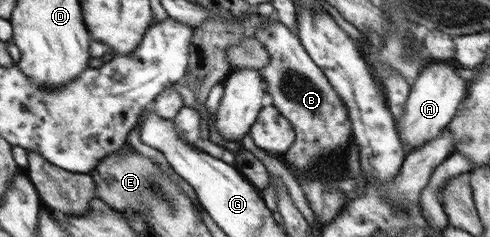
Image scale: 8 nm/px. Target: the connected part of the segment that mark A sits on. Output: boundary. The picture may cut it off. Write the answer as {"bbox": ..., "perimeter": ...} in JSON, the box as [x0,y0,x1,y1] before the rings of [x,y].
{"bbox":[396,61,468,150],"perimeter":[[[433,61],[427,64],[410,86],[404,101],[403,113],[396,121],[396,130],[404,149],[417,150],[429,139],[435,139],[447,129],[446,125],[455,117],[468,93],[468,83],[457,74],[461,68],[453,61]]]}

